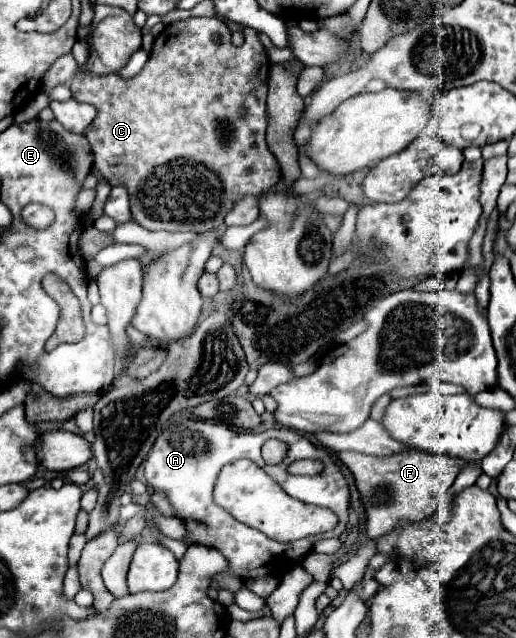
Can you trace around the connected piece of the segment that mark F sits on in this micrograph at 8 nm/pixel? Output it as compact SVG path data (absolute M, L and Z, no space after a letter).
M343 451L339 453L339 459L355 475L367 513L367 535L371 539L389 533L403 521L421 521L431 517L437 507L445 503L463 463L461 459L445 459L445 455L429 455L427 451L403 451L391 457Z

